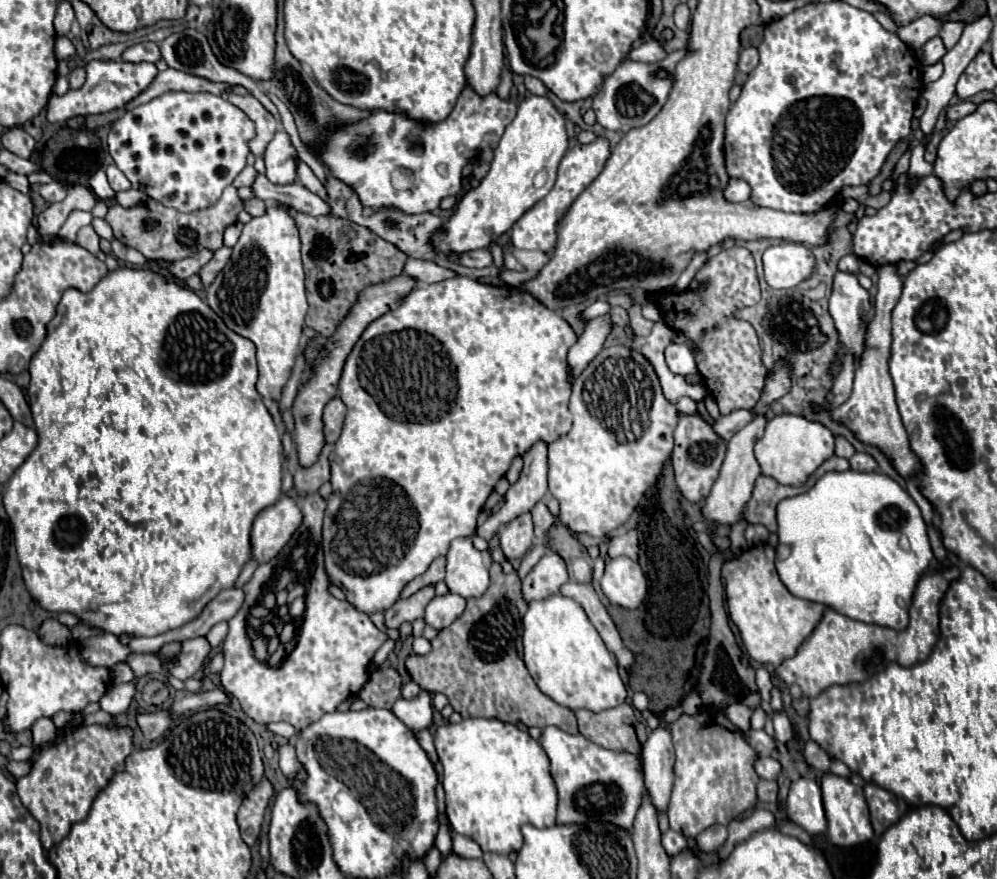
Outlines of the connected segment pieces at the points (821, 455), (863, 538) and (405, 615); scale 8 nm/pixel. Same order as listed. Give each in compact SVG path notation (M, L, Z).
M784 413L768 421L764 435L756 441L754 453L762 475L774 477L782 485L798 485L804 483L808 475L818 469L818 465L834 455L834 435L822 423Z
M828 471L806 493L778 503L776 571L784 587L808 601L822 603L850 619L902 631L908 627L908 607L920 577L930 569L932 549L920 509L914 499L884 473Z
M426 585L420 591L416 591L412 597L408 599L398 599L388 611L386 611L386 627L388 629L398 629L404 621L412 623L416 619L420 619L424 615L426 605L430 603L430 599L434 597L434 587Z

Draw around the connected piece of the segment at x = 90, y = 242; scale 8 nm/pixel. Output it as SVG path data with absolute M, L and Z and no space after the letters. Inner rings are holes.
M92 225L80 227L76 241L78 241L78 245L86 247L86 249L88 249L90 253L94 253L94 255L100 251L100 247L98 247L98 241L100 241L100 237L96 235L96 231L94 231L94 227L92 227Z

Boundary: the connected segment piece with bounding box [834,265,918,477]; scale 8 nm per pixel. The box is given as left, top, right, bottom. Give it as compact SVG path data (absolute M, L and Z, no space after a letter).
M882 265L878 269L878 295L876 295L876 315L866 327L864 335L864 351L860 363L856 367L854 387L850 397L834 411L834 419L846 423L862 443L870 443L882 449L898 469L902 477L914 477L918 471L918 459L910 455L910 447L906 447L906 429L902 427L902 419L896 407L894 385L888 373L888 359L890 359L890 313L894 303L898 303L902 293L902 279L896 273L896 265Z

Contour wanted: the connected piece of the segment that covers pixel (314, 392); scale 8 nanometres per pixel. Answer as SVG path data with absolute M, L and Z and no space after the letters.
M398 275L398 277L392 277L390 281L382 281L382 283L372 283L368 287L364 287L354 305L350 307L348 315L342 319L342 323L336 327L334 335L330 335L328 339L322 341L322 351L316 355L314 363L312 363L312 375L308 379L302 381L300 389L298 389L298 395L294 399L294 407L292 407L292 415L294 415L294 433L292 433L292 439L294 439L294 445L296 445L296 457L298 457L298 465L308 469L310 465L314 465L318 461L318 455L326 443L324 439L324 423L322 423L322 411L326 407L326 403L330 399L336 397L336 389L338 389L338 381L340 381L340 375L342 375L342 367L344 367L344 361L346 357L350 355L352 347L356 345L356 341L360 339L362 331L378 317L382 317L386 311L398 307L404 297L410 295L410 291L414 289L416 281L414 277L410 275Z

